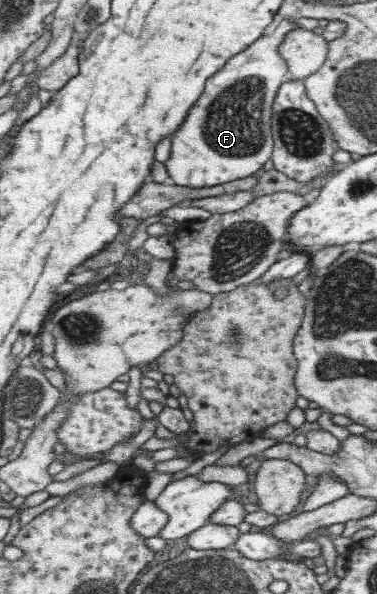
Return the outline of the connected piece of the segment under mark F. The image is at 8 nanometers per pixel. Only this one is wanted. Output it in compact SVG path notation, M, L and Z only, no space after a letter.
M284 19L279 23L279 26L269 37L263 36L254 45L250 46L247 50L243 51L243 54L235 56L231 59L231 62L227 64L217 75L215 79L211 79L211 83L207 85L207 95L203 95L203 99L199 99L199 107L195 107L195 111L191 111L191 119L187 119L187 123L181 127L179 135L175 135L175 149L173 149L173 155L171 159L166 163L168 173L170 175L171 182L177 185L185 185L185 187L215 187L215 185L221 185L234 182L235 180L243 179L243 177L250 177L253 173L257 173L269 159L271 159L271 149L273 149L273 135L271 135L271 105L273 105L273 99L277 95L278 90L281 89L281 85L288 79L289 66L287 61L282 57L282 45L286 42L286 37L295 29L301 29L295 24L295 19Z

